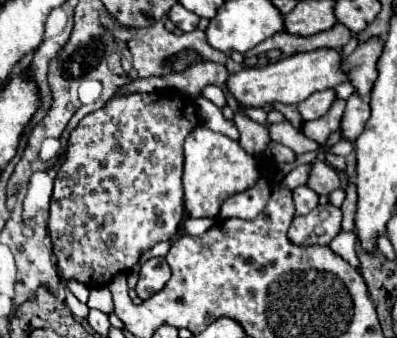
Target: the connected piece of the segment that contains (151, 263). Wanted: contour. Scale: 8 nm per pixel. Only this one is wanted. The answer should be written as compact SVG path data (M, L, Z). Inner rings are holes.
M152 258L140 266L140 278L136 284L136 294L142 300L148 300L158 290L164 288L164 284L170 280L170 268L164 258Z

